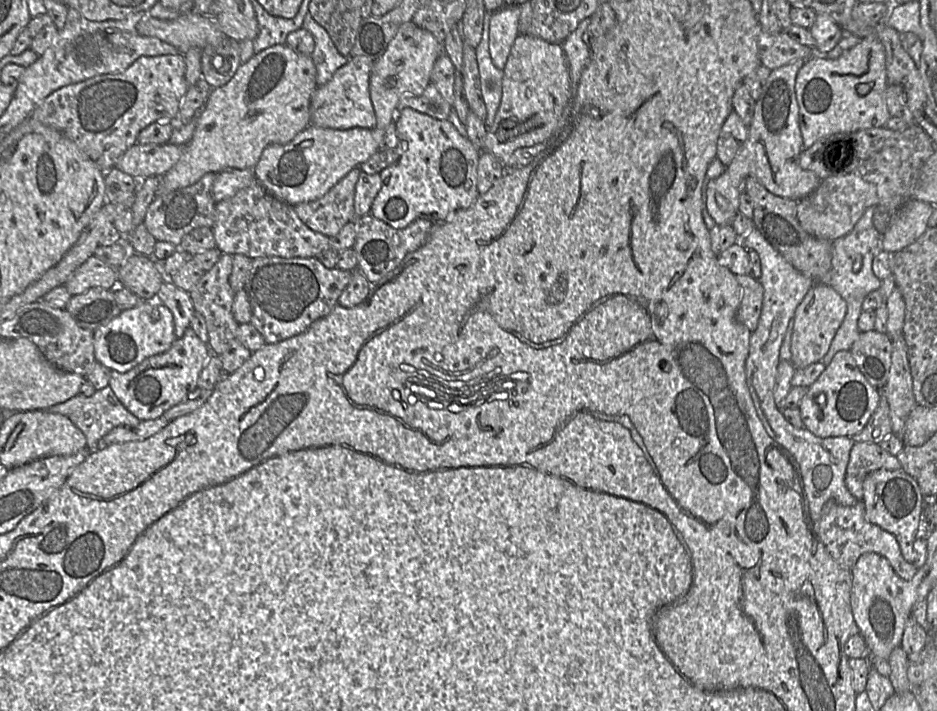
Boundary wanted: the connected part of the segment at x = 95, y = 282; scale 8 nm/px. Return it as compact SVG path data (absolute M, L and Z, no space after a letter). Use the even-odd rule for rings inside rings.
M92 255L69 277L64 286L73 296L93 287L115 290L118 285L118 268Z

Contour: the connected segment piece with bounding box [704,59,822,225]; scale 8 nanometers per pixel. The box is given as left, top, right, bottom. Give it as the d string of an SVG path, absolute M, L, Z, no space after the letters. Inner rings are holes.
M796 59L771 70L762 84L758 99L755 100L747 139L722 174L705 184L707 201L704 201L704 209L715 224L731 223L736 216L740 194L744 191L745 179L748 176L756 178L772 194L796 201L806 197L819 186L822 179L814 172L802 169L798 163L804 146L799 127L795 81L804 62L803 59Z

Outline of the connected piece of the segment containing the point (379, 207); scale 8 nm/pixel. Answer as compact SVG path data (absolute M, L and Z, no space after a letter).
M412 108L395 116L398 144L396 159L379 174L382 185L370 214L395 229L417 219L443 222L458 210L471 206L479 196L477 165L481 151L447 120L438 120Z

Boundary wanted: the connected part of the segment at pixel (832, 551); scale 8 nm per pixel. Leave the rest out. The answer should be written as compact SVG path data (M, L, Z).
M862 500L850 506L829 501L818 522L814 523L814 530L831 557L848 571L851 571L862 554L874 552L887 558L902 579L911 580L916 574L917 568L905 560L896 537L865 518L865 504Z

